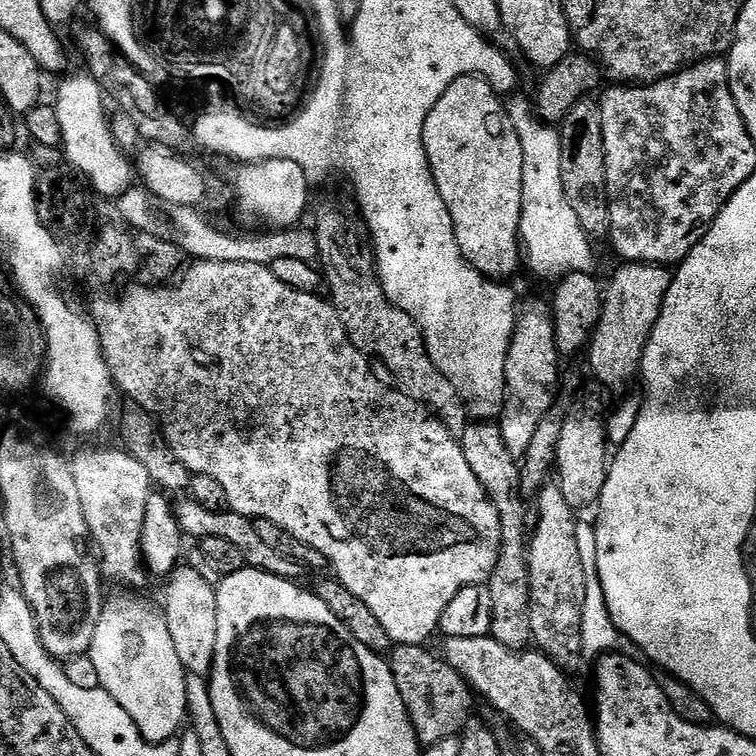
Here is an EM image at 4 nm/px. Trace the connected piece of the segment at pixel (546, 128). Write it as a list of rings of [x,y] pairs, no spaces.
[[[516,96],[507,101],[508,117],[518,134],[518,142],[522,142],[522,214],[520,215],[520,247],[522,249],[522,264],[536,276],[555,282],[561,276],[571,272],[595,273],[596,252],[594,242],[582,230],[582,225],[574,215],[570,202],[566,202],[566,190],[562,190],[562,142],[560,133],[553,125],[544,123],[534,115],[534,108],[522,97]]]

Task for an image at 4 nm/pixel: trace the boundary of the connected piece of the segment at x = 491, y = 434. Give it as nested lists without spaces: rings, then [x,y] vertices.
[[[472,422],[459,433],[460,449],[466,454],[474,478],[482,484],[482,490],[494,502],[498,510],[498,522],[502,526],[502,542],[494,574],[488,579],[490,590],[490,633],[502,646],[515,652],[525,651],[532,644],[530,630],[530,574],[528,573],[528,539],[530,536],[530,510],[524,506],[525,497],[520,491],[520,466],[517,457],[506,450],[502,432],[496,422]]]

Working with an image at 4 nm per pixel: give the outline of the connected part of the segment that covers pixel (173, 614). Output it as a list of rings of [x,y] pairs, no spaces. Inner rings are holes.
[[[187,564],[177,567],[167,577],[163,613],[173,639],[174,648],[187,673],[205,677],[211,673],[217,638],[216,588]]]

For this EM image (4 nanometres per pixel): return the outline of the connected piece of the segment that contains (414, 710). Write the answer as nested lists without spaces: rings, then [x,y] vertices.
[[[397,644],[391,649],[390,663],[398,694],[408,711],[410,722],[421,745],[442,742],[442,738],[456,736],[468,723],[472,712],[474,693],[468,683],[422,644]]]

